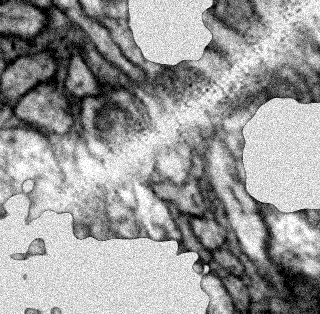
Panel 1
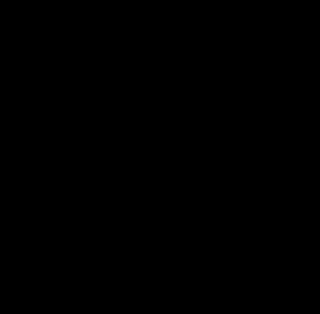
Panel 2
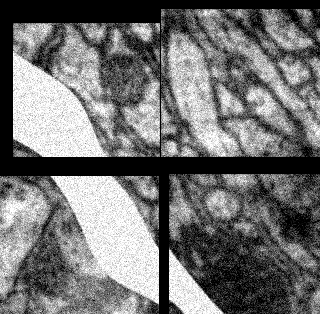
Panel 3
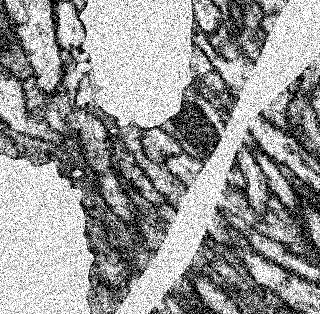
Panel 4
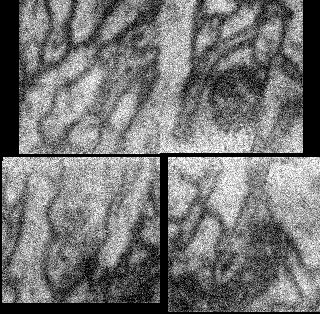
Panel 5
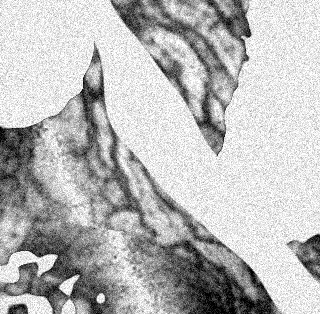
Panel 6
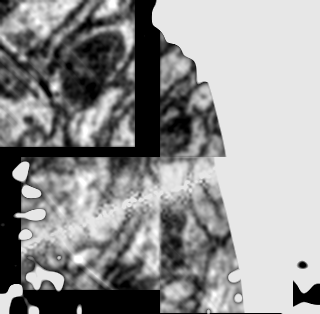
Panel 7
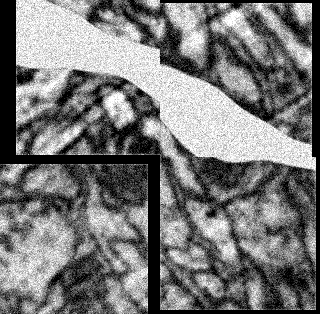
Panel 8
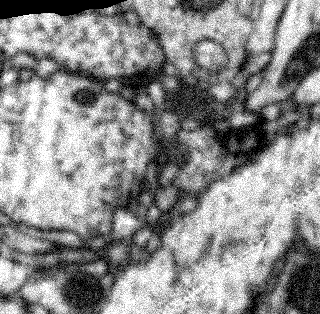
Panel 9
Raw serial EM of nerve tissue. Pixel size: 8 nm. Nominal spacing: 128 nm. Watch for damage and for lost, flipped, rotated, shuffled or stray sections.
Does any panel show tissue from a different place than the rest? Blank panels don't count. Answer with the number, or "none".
9

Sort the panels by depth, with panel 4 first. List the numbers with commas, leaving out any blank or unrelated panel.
4, 6, 3, 5, 8, 1, 7

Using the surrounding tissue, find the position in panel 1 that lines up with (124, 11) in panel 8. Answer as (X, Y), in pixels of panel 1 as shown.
(65, 5)

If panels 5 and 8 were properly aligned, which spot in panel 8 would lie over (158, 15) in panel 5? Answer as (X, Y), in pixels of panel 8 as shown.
(241, 21)

